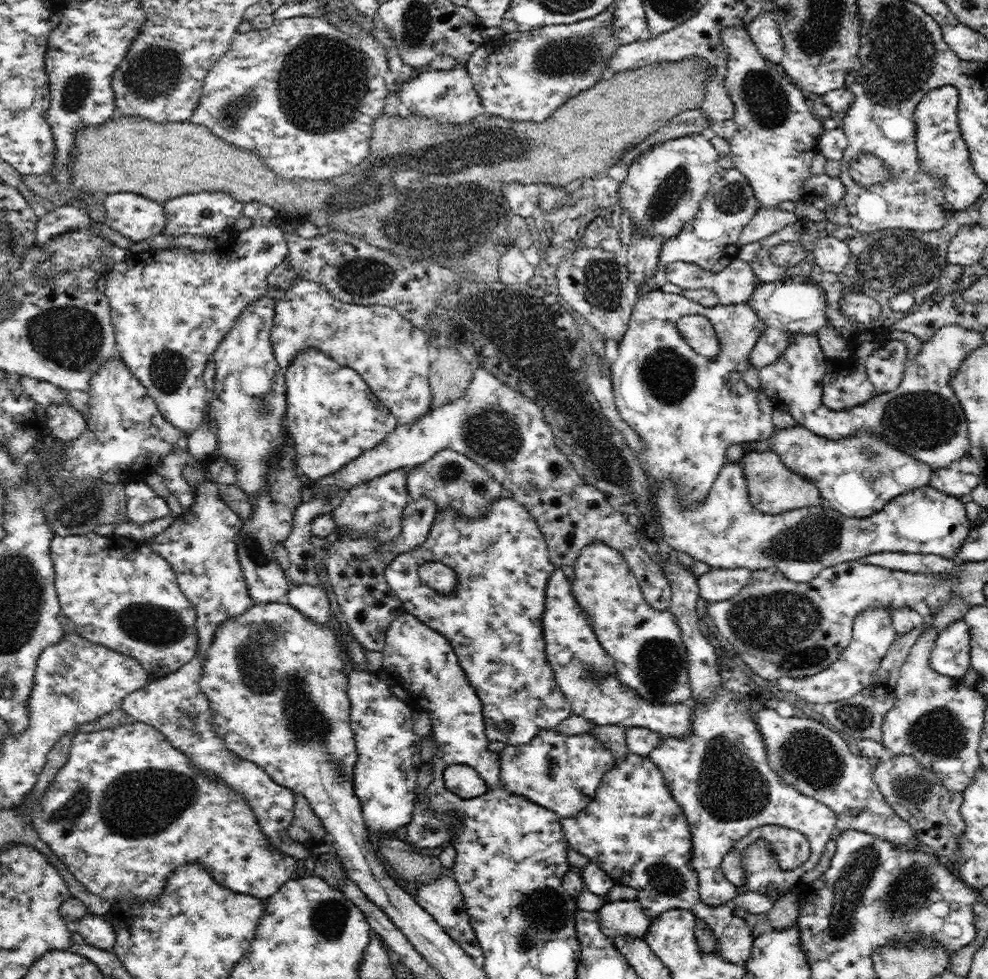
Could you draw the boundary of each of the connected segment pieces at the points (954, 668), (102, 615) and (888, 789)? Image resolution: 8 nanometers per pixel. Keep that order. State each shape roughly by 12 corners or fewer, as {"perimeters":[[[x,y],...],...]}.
{"perimeters":[[[964,619],[939,631],[930,668],[962,678],[971,667]],[[55,535],[61,612],[150,680],[199,646],[196,609],[143,540]],[[908,754],[873,780],[919,842],[961,861],[962,793]]]}

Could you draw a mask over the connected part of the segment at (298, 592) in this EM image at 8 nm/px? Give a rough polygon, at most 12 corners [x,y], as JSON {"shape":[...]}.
{"shape":[[292,585],[289,603],[324,624],[330,614],[325,587]]}

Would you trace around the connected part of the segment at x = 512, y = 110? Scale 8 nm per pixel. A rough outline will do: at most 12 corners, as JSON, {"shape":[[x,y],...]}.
{"shape":[[612,4],[483,43],[483,112],[544,122],[607,77]]}

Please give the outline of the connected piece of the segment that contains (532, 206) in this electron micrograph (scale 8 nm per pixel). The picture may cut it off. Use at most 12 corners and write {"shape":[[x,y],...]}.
{"shape":[[506,184],[507,213],[537,212],[538,184]]}

